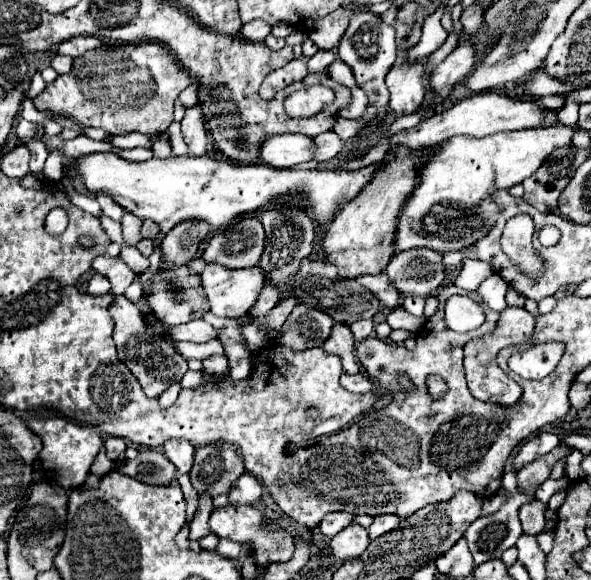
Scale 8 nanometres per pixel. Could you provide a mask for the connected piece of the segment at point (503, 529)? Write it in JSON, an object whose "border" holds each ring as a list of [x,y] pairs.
{"border":[[[516,472],[504,473],[502,477],[502,488],[505,488],[507,494],[509,494],[509,498],[507,498],[507,502],[503,504],[503,508],[497,510],[495,514],[481,516],[481,518],[475,520],[475,522],[467,528],[467,532],[465,532],[465,538],[467,538],[467,544],[469,544],[469,548],[471,548],[471,554],[473,554],[475,564],[483,564],[483,562],[487,562],[487,560],[501,558],[501,554],[503,554],[507,548],[515,546],[515,542],[517,542],[519,536],[523,534],[521,522],[519,522],[519,518],[517,518],[517,510],[519,510],[519,506],[523,506],[525,502],[529,502],[529,500],[533,500],[533,498],[517,492]]]}

